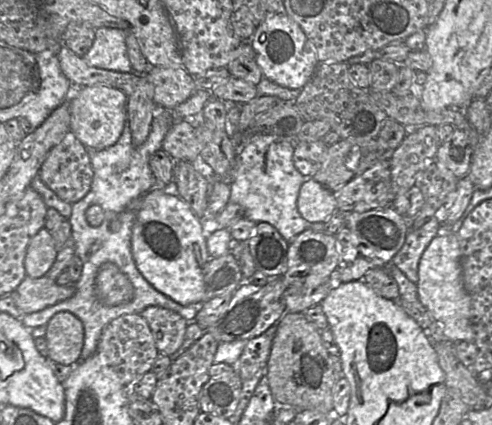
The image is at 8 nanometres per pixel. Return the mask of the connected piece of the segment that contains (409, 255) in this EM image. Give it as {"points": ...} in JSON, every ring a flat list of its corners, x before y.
{"points":[[432,217,418,229,408,229,401,249,392,258,392,263,413,283,418,281,418,267,423,252,438,235,440,223]]}

